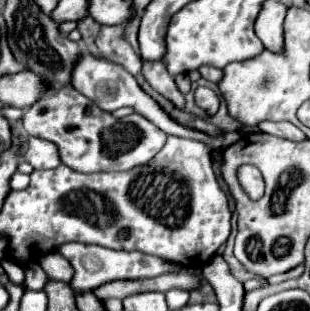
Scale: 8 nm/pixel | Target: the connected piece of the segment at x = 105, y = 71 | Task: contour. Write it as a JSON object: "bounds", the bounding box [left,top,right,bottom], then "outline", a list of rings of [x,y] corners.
{"bounds":[73,54,241,150],"outline":[[[83,54],[79,58],[79,62],[75,64],[75,70],[73,70],[73,88],[77,88],[81,94],[85,94],[89,100],[93,100],[105,112],[113,112],[113,110],[117,110],[121,106],[131,106],[137,114],[145,116],[155,126],[159,126],[165,134],[173,134],[173,136],[181,136],[181,138],[191,138],[191,140],[201,140],[203,144],[211,146],[213,150],[225,150],[229,144],[235,144],[241,138],[239,132],[223,132],[223,134],[209,136],[209,134],[205,134],[201,130],[195,130],[195,128],[179,124],[147,92],[143,92],[143,88],[137,84],[137,80],[125,68],[121,68],[119,64],[113,64],[109,60],[95,58],[91,54]]]}

